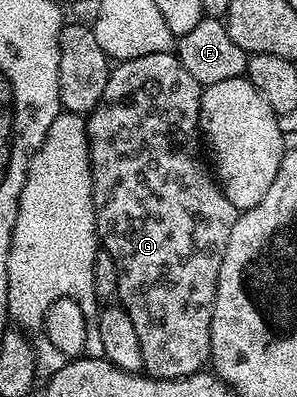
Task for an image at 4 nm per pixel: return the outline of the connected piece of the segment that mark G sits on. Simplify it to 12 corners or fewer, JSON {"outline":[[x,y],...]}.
{"outline":[[174,53],[86,115],[95,232],[152,378],[211,356],[240,211]]}

